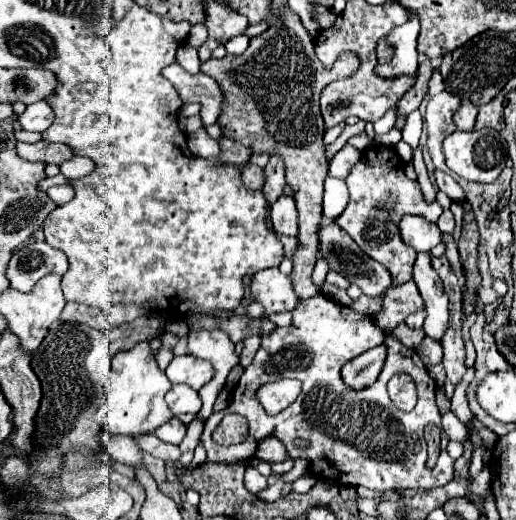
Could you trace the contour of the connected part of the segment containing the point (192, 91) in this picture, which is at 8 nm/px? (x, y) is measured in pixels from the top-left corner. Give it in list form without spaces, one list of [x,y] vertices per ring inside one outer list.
[[[178,63],[168,65],[162,71],[162,75],[168,77],[168,81],[172,81],[172,85],[176,87],[176,91],[184,103],[202,105],[200,117],[202,117],[204,129],[208,125],[216,123],[216,117],[220,113],[220,103],[222,103],[222,91],[212,77],[208,77],[202,72],[197,75],[188,75]]]

